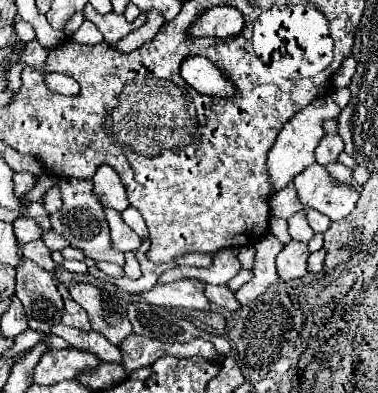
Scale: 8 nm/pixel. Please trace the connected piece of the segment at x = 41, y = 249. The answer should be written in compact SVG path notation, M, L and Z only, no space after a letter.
M35 240L31 244L23 244L21 252L23 252L25 258L33 260L37 266L41 266L41 268L45 268L49 272L55 270L55 262L51 258L51 250L43 244L43 240Z

